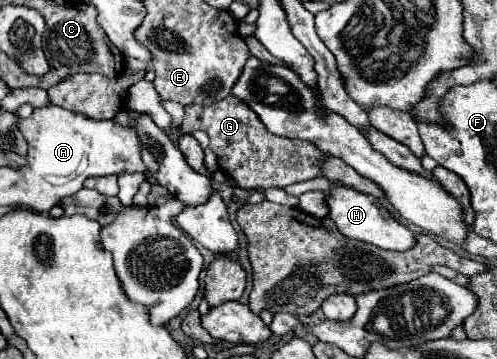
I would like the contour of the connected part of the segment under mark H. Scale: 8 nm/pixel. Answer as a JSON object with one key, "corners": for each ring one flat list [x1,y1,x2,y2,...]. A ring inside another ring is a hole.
{"corners":[[332,185,324,193,326,205,330,209,330,219,336,223,342,235,358,241,366,241,370,245,376,245,380,249,392,249,392,251,406,251,414,245,414,235,410,229,400,225,394,217,382,217,382,209,378,207,378,199,372,195,358,193,352,187,346,185]]}

